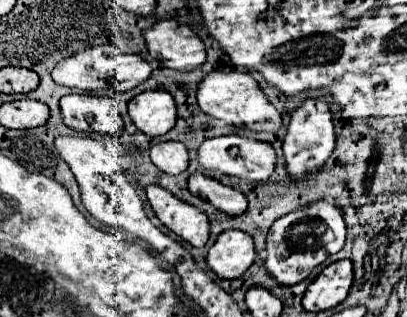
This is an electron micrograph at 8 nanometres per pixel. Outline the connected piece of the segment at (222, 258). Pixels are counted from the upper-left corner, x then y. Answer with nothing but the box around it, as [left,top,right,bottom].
[206,230,254,280]

